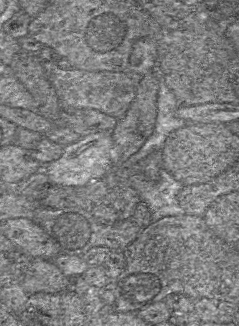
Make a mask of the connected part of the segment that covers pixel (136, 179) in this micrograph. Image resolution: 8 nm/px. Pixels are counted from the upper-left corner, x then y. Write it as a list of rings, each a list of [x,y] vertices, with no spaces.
[[[163,168],[157,180],[149,180],[139,172],[131,173],[129,185],[139,193],[141,201],[148,206],[152,222],[168,216],[186,214],[178,200],[179,193],[185,186]]]

